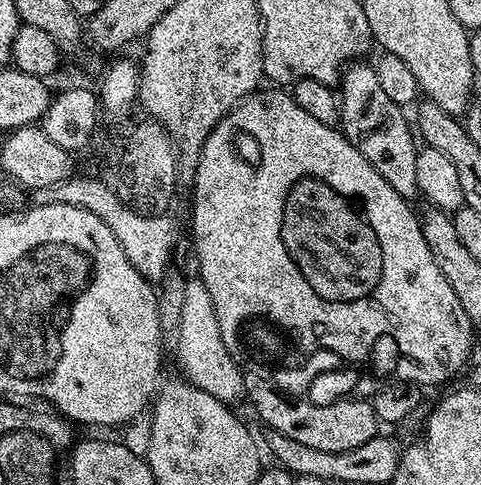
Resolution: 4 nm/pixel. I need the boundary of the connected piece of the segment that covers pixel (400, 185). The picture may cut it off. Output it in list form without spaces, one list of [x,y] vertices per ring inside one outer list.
[[[352,63],[345,68],[338,82],[340,99],[340,124],[348,142],[367,159],[370,167],[398,191],[405,199],[417,196],[414,163],[418,152],[418,141],[413,126],[404,118],[405,110],[394,99],[389,99],[378,84],[378,75],[371,64]]]

